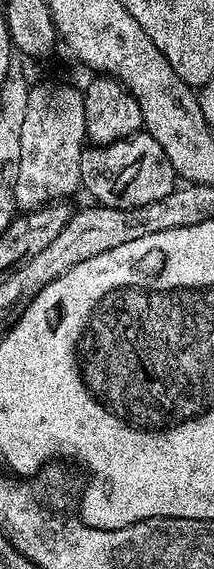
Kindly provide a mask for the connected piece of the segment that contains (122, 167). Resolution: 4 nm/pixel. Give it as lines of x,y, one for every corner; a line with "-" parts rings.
145,132
130,134
108,146
88,145
81,156
81,186
92,194
94,201
109,208
141,208
141,204
153,204
153,200
161,200
161,196
169,196
169,192
177,189
177,175
173,164
169,164
169,156
165,156
165,148
153,140

